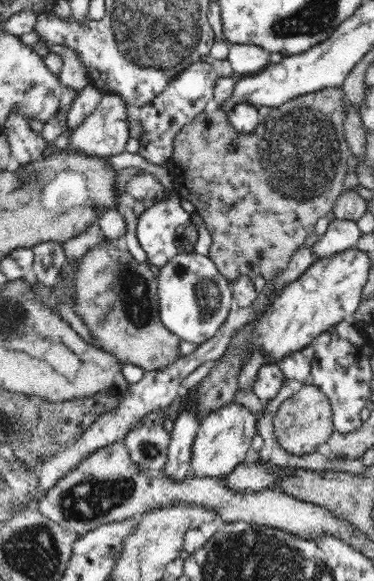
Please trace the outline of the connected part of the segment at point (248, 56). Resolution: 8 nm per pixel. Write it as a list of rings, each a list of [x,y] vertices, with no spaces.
[[[228,44],[227,60],[233,71],[241,75],[264,70],[271,63],[269,55],[267,50],[253,44]]]

